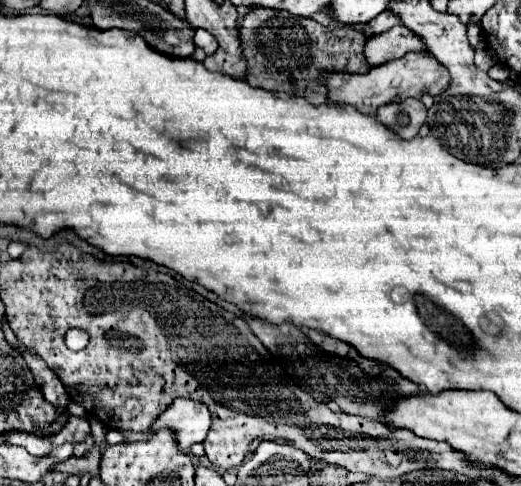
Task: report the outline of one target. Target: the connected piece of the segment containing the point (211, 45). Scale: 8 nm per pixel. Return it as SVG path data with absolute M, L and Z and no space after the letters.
M197 29L197 33L195 33L195 45L201 47L207 55L213 55L217 51L215 37L211 33L207 33L205 29Z

